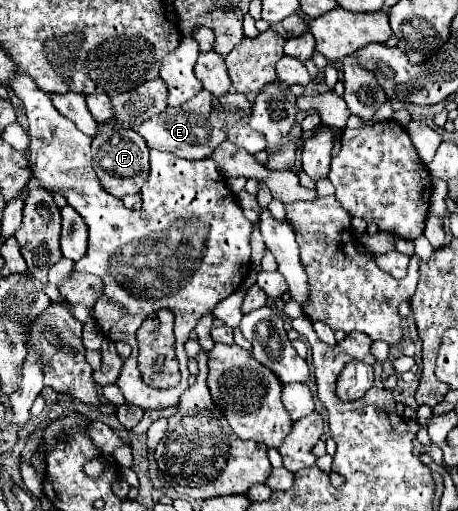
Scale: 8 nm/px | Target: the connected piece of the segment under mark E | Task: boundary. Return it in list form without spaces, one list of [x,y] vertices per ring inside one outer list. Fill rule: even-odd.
[[[200,91],[194,99],[186,101],[182,107],[166,107],[162,113],[134,125],[132,129],[144,137],[150,149],[168,151],[184,159],[206,159],[218,145],[226,141],[226,133],[210,127],[210,121],[208,121],[210,109],[212,109],[212,93]]]

